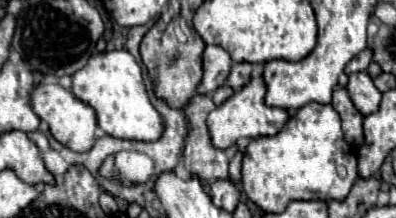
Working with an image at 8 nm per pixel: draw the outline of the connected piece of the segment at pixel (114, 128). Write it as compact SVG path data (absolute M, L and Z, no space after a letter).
M126 49L104 51L90 57L86 67L74 73L72 93L96 111L98 127L116 139L156 141L164 131L162 115L154 109L154 105L148 99L142 81L142 69Z

